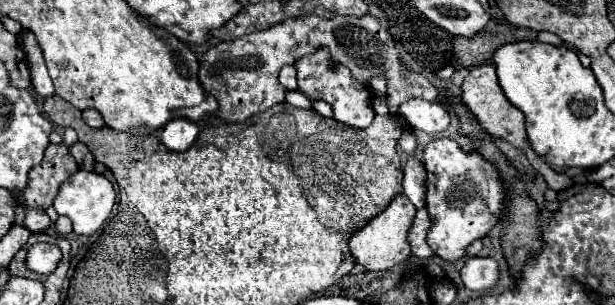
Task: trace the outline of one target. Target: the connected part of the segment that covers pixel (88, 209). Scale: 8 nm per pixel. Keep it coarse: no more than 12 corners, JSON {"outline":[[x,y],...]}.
{"outline":[[85,169],[59,187],[57,215],[93,235],[115,205],[113,183]]}

